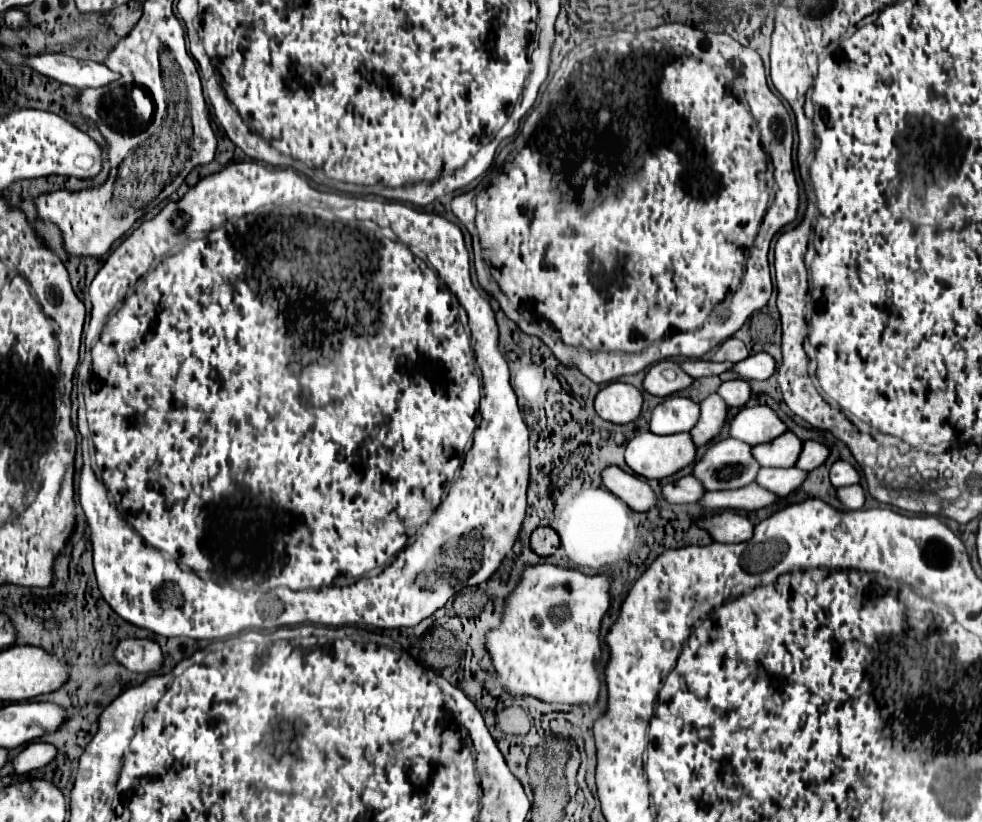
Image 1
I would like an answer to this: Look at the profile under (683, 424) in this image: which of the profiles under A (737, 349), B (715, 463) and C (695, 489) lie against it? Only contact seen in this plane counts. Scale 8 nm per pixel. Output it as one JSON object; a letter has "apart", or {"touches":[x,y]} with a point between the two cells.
{"A":"apart","B":"apart","C":"apart"}

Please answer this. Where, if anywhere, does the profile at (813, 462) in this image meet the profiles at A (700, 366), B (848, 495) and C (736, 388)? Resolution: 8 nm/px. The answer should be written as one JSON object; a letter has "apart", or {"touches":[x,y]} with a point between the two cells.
{"A":"apart","B":"apart","C":"apart"}

